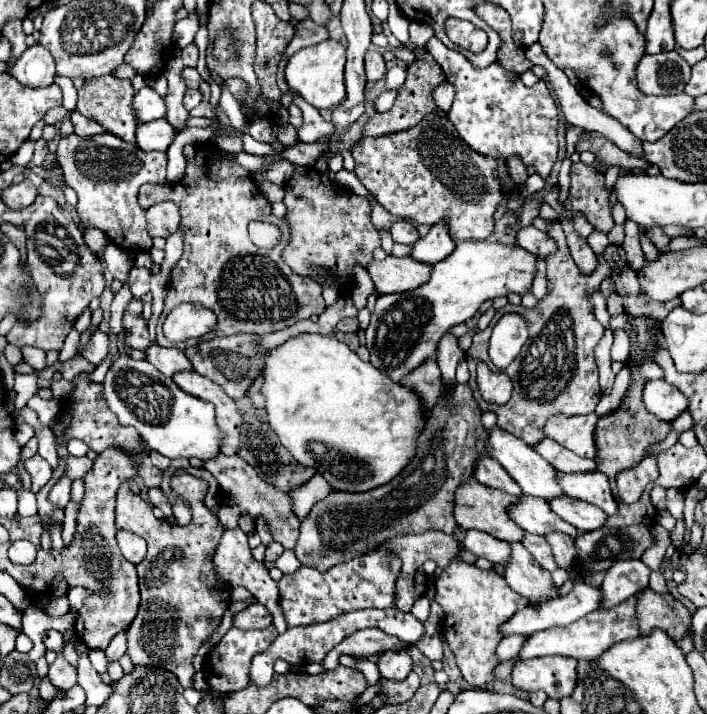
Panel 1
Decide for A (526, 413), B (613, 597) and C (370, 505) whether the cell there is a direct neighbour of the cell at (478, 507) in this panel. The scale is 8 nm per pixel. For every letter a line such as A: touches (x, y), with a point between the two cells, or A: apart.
A: apart
B: apart
C: touches (453, 501)

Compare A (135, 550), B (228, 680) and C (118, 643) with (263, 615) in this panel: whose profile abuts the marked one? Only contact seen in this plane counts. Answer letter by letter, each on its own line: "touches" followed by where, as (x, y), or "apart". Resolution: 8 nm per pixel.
A: apart
B: touches (251, 628)
C: apart

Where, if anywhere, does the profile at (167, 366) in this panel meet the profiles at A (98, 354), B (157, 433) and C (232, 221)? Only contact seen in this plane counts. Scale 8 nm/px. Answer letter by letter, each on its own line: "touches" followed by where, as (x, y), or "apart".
A: apart
B: touches (159, 370)
C: touches (168, 346)

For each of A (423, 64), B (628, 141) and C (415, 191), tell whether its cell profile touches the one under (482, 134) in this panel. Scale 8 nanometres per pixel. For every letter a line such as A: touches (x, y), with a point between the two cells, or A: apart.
A: touches (437, 64)
B: touches (553, 94)
C: touches (465, 141)

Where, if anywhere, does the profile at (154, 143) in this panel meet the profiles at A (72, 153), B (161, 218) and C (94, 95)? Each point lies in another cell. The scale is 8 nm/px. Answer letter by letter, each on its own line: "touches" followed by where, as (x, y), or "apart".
A: touches (148, 151)
B: apart
C: touches (135, 131)

